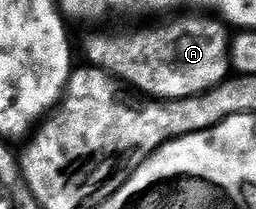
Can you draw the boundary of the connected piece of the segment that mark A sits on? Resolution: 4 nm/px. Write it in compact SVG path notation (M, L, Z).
M174 22L167 30L142 30L127 38L90 38L85 61L114 75L139 95L154 100L191 98L231 77L231 35L218 22Z

